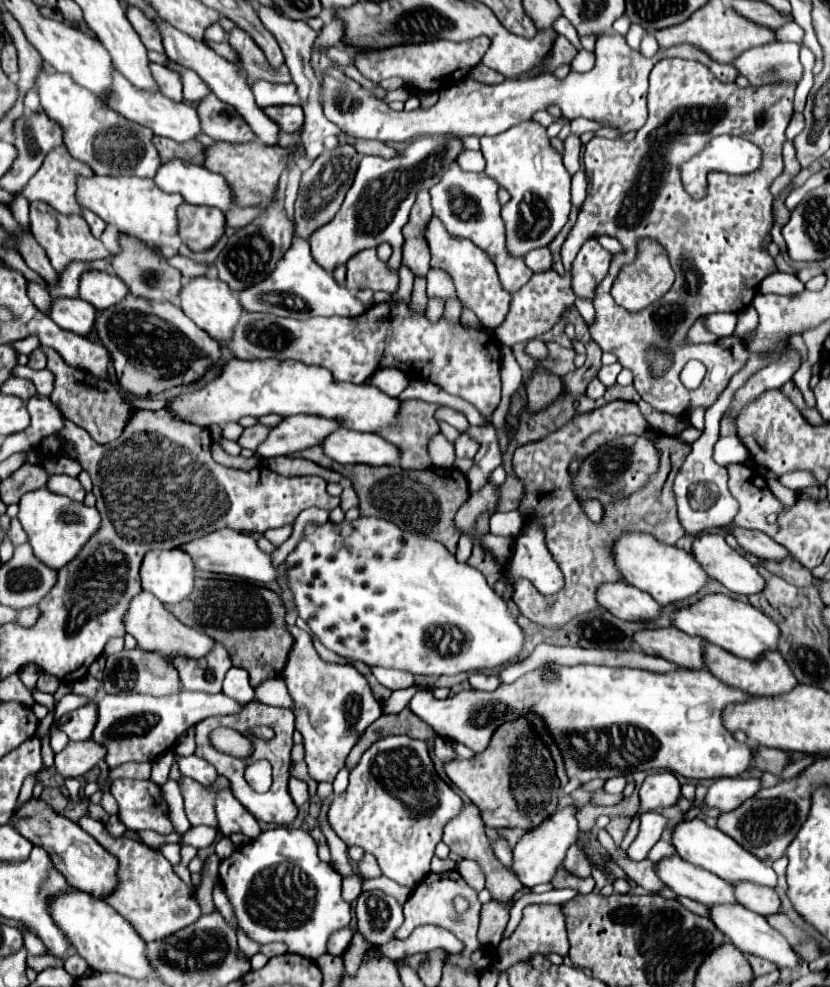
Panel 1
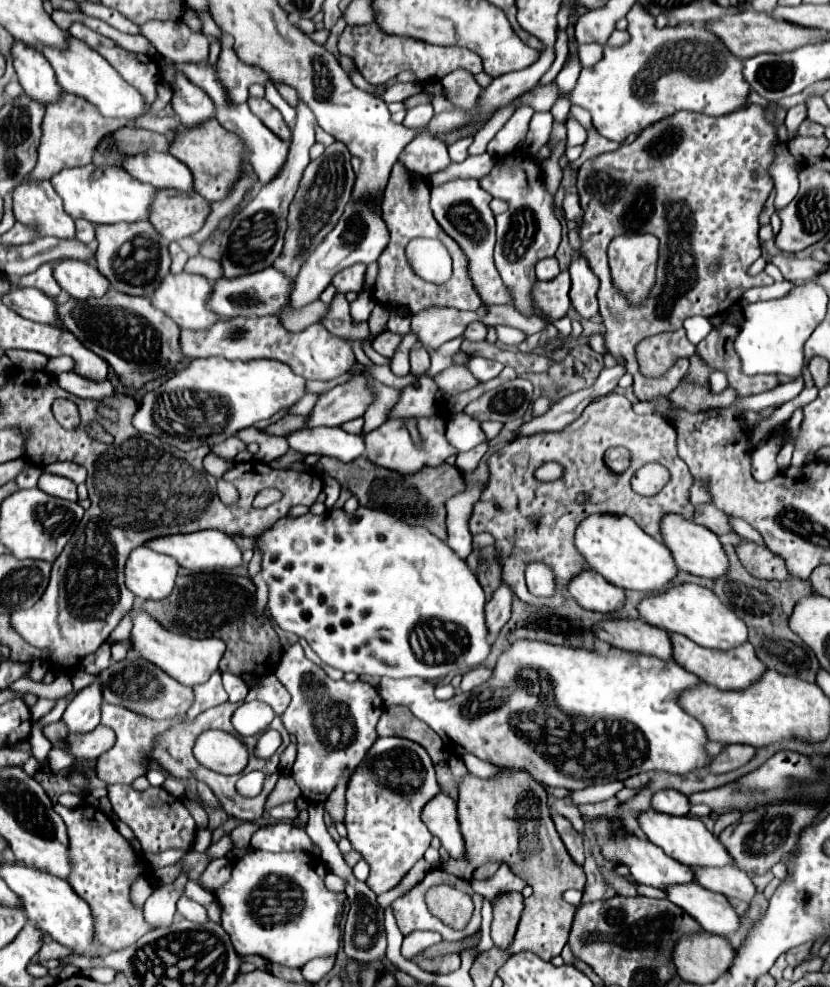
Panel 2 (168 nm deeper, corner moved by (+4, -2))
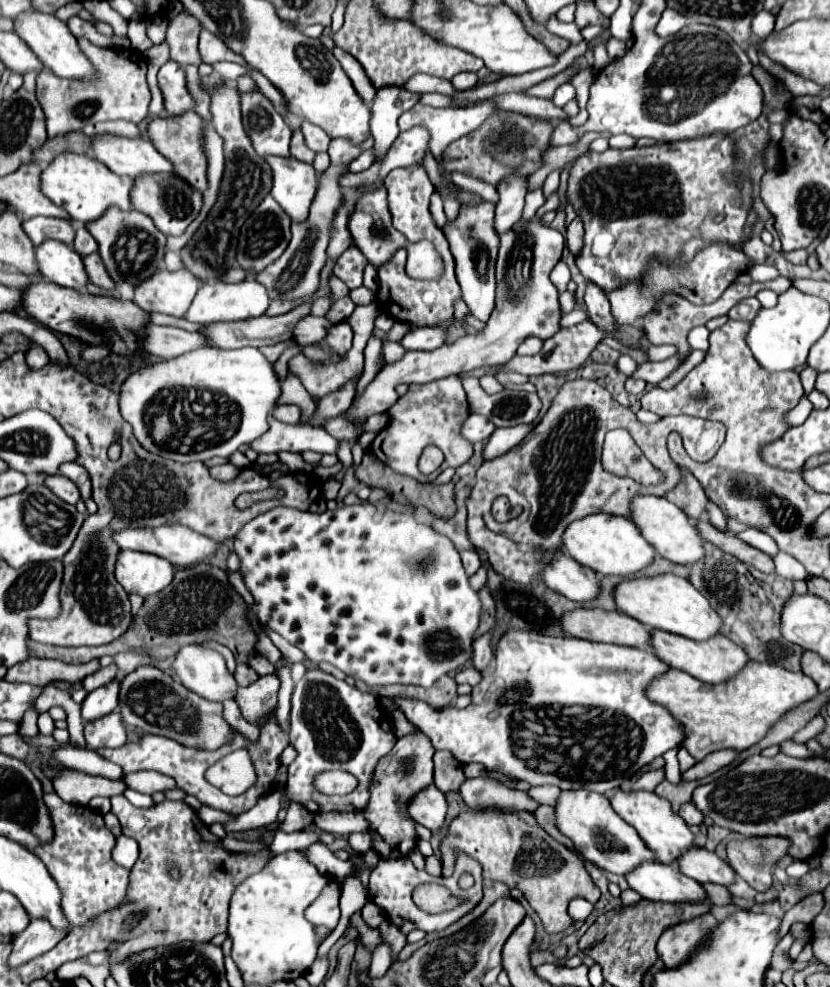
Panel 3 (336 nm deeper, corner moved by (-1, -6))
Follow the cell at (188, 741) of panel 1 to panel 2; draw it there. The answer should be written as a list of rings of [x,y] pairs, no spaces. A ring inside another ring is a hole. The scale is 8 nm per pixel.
[[[214,671],[214,675],[210,675],[210,679],[198,687],[192,689],[194,691],[194,703],[190,707],[190,711],[186,713],[188,721],[194,721],[202,711],[216,707],[220,703],[224,703],[228,699],[224,687],[222,687],[222,675],[220,671]]]

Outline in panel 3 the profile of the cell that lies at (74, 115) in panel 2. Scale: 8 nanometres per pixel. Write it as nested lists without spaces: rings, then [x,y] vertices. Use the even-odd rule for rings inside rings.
[[[77,39],[79,49],[87,55],[91,65],[95,67],[97,79],[93,81],[69,81],[59,79],[53,71],[43,69],[37,75],[37,99],[47,117],[47,135],[55,137],[69,131],[79,131],[85,125],[93,125],[99,121],[133,121],[139,123],[149,113],[151,91],[147,85],[147,59],[143,53],[135,49],[111,49],[97,47],[87,39]]]

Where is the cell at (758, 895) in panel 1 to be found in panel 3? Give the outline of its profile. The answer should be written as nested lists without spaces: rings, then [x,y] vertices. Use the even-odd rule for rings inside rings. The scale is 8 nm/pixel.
[[[691,847],[691,851],[679,855],[677,865],[683,875],[699,883],[711,881],[719,885],[729,885],[735,881],[735,871],[723,859],[703,847]]]

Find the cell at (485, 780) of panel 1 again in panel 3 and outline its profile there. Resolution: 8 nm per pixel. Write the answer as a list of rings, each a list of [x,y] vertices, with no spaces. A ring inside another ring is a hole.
[[[465,811],[457,815],[447,827],[447,835],[441,841],[442,876],[449,877],[455,868],[456,851],[467,853],[483,867],[483,879],[513,883],[529,905],[539,915],[547,933],[561,933],[573,921],[567,913],[567,905],[575,897],[587,901],[599,899],[599,889],[585,871],[583,859],[571,849],[551,839],[533,819],[531,813],[499,813],[499,811]]]

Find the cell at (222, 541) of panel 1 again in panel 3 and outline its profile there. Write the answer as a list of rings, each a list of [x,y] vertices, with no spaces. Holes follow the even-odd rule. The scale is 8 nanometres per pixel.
[[[163,525],[163,527],[143,527],[143,529],[127,529],[117,531],[113,535],[113,541],[119,545],[119,549],[131,549],[131,551],[143,551],[151,555],[159,555],[173,563],[175,567],[189,567],[199,561],[207,561],[209,555],[217,551],[217,543],[205,535],[199,535],[183,525]]]

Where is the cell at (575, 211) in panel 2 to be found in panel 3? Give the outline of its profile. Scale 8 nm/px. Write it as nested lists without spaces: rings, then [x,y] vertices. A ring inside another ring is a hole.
[[[579,217],[567,227],[565,243],[567,243],[567,249],[571,255],[577,257],[581,253],[581,249],[583,249],[583,223]]]

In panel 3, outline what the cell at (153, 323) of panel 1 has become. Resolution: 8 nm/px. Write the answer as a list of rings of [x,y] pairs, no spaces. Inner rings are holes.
[[[49,281],[33,283],[23,289],[23,311],[39,321],[41,325],[77,337],[89,345],[101,345],[101,343],[113,343],[111,351],[117,355],[131,355],[135,353],[135,335],[133,331],[139,331],[149,319],[147,313],[141,311],[131,301],[113,299],[113,297],[95,297],[81,291],[71,291],[69,287],[59,287]]]

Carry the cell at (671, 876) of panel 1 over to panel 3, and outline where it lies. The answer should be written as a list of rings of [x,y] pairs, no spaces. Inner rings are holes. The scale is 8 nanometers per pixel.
[[[561,791],[555,803],[555,827],[573,841],[577,853],[597,867],[617,875],[625,875],[639,863],[653,859],[653,853],[645,847],[635,829],[613,811],[609,799],[593,791]]]

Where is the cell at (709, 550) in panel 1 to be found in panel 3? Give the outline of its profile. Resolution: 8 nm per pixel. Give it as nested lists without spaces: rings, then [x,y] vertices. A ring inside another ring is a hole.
[[[635,495],[635,499],[631,499],[629,521],[633,521],[639,527],[641,535],[655,547],[655,551],[661,557],[665,557],[673,563],[691,565],[691,563],[699,561],[703,555],[703,539],[701,539],[697,527],[687,519],[687,515],[679,507],[669,503],[665,497]]]

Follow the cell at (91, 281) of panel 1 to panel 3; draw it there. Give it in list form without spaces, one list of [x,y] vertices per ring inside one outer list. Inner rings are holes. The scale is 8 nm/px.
[[[47,239],[39,247],[35,247],[35,253],[37,253],[39,271],[45,279],[61,287],[85,291],[89,279],[83,261],[69,245],[55,239]]]

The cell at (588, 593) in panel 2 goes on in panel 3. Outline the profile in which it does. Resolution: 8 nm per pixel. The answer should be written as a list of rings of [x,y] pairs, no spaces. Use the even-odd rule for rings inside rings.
[[[559,549],[559,555],[555,555],[555,559],[551,559],[551,567],[547,567],[547,571],[543,571],[543,583],[577,601],[577,603],[585,603],[593,597],[597,597],[599,593],[599,579],[595,575],[595,571],[583,567],[581,563],[575,563],[575,559],[571,559],[565,551]]]

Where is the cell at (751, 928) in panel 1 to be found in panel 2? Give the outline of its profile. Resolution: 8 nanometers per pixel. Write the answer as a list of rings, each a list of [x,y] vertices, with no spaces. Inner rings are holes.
[[[698,883],[668,887],[666,893],[672,903],[688,911],[688,915],[692,915],[708,933],[728,937],[740,927],[740,915],[720,893],[708,891]]]

